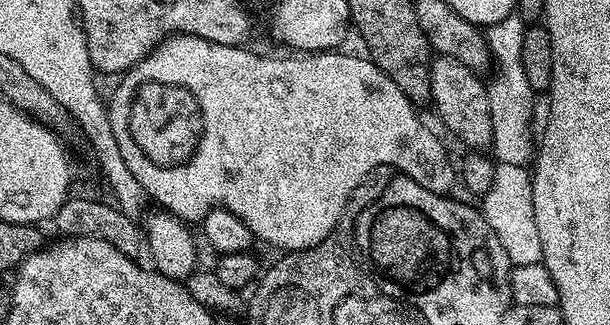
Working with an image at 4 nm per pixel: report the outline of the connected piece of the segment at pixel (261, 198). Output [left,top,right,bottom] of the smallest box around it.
[107,35,458,253]

